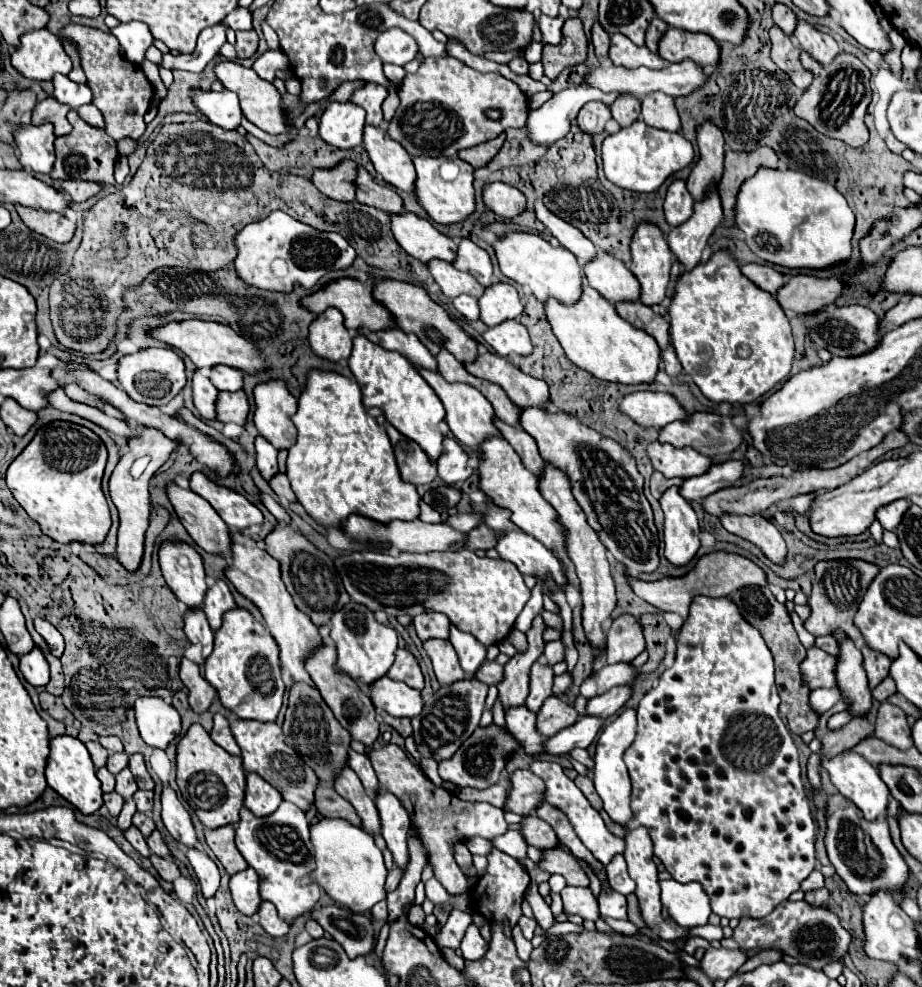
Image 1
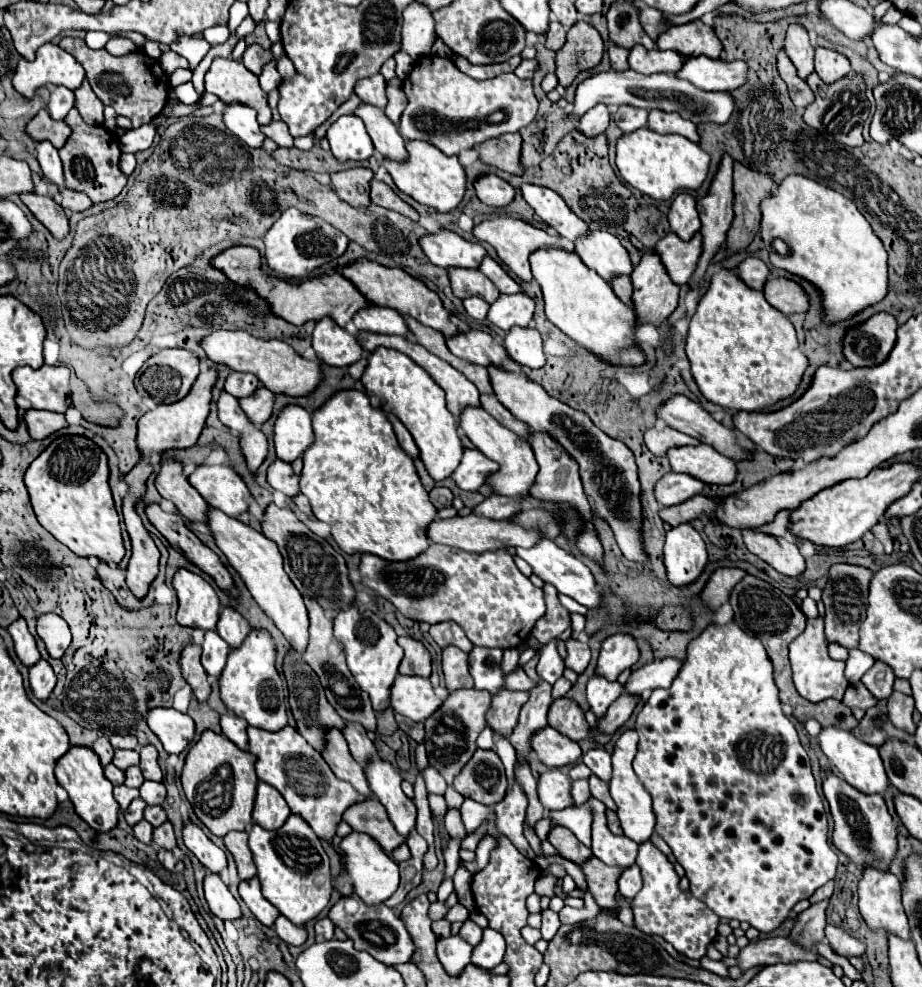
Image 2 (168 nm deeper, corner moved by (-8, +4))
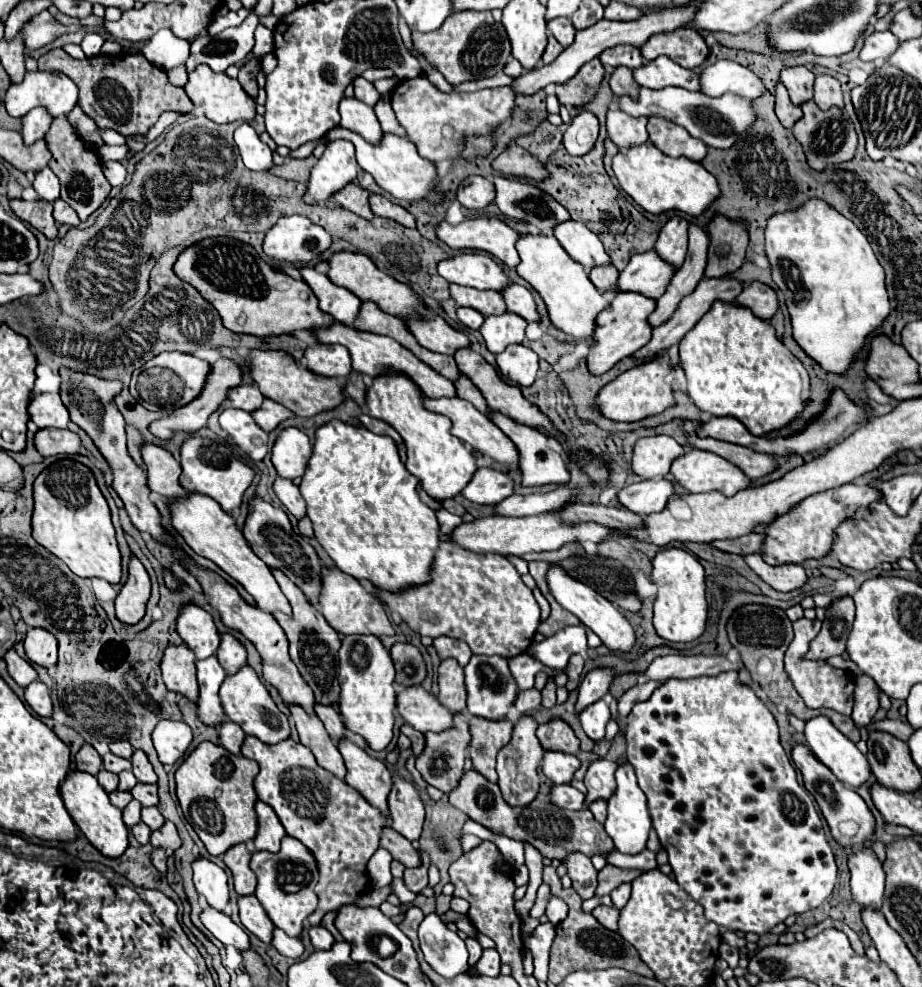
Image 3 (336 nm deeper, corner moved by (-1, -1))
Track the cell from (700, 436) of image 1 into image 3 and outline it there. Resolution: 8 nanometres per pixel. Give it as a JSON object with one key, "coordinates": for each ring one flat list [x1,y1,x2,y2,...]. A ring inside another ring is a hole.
{"coordinates":[[654,435,638,439,634,445,632,455,632,471,642,479,656,479,664,477,670,471,670,465,674,459,682,455,684,447,680,447,672,437,668,435]]}

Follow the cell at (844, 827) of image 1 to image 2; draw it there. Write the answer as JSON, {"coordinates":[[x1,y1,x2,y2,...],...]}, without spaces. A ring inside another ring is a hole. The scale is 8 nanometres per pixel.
{"coordinates":[[827,772,827,778,823,782,823,794,831,806,831,816,835,822,835,848,841,850,849,858,849,862,853,862,859,870,877,868,881,872,889,872,889,866,897,856,897,828,893,826,893,818,887,810,883,796,867,796,849,786,833,772]]}

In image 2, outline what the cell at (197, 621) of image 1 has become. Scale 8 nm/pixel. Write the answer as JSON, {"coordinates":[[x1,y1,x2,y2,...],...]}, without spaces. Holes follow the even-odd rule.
{"coordinates":[[205,632,205,640,201,648,203,648,203,656,201,656,203,668,207,670,207,674,219,676,227,660,229,646,225,646,225,640,217,632]]}

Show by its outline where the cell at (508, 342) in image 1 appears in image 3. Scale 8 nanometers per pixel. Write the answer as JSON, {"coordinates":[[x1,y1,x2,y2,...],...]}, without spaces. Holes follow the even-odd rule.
{"coordinates":[[510,345,496,355,498,369,504,377,520,387,528,387,538,375,538,355,524,345]]}

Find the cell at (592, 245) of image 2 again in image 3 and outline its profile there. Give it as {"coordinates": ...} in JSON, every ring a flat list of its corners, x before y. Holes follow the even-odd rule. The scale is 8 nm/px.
{"coordinates":[[568,219,566,223,558,223,554,227,554,237,566,249,566,253,574,261,582,263,586,269,610,263,610,257,604,251,602,241,584,223,572,219]]}

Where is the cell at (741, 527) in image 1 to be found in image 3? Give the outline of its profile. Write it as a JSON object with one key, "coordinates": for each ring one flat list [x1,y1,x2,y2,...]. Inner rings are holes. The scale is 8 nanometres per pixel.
{"coordinates":[[760,553,756,555,746,555,744,557,748,567,764,581,768,583,772,589,788,593,794,589,800,589,806,583,806,571,802,565,778,565,778,567,770,567]]}

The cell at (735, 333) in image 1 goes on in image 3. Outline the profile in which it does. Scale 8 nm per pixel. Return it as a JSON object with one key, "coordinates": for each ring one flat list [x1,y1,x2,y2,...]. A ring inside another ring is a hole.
{"coordinates":[[714,303,682,339,680,365,688,379,688,395,700,411,736,417,758,437,790,425,810,399,810,381,804,365,776,337,774,327,746,307]]}

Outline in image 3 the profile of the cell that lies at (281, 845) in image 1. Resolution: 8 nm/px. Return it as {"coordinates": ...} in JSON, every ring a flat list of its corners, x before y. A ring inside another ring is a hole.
{"coordinates":[[284,837,282,847,278,853,268,853,268,851,256,851,250,861,252,871,258,877,258,887,256,887,256,897,266,909,268,917,272,923,278,927,274,929,274,939,272,945,286,957,298,959,304,953,304,945,298,939,306,917,316,909,318,897,314,893,314,885,318,881,318,867,316,859,312,853,294,837]]}

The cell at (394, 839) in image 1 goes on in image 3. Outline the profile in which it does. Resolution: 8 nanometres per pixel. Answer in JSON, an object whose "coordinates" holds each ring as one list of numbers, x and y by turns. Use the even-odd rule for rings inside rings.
{"coordinates":[[340,739,338,749,348,769,344,781,358,793,362,793,364,799,370,799,370,803,378,807,384,815,388,815,386,799,392,787,390,769,348,739]]}

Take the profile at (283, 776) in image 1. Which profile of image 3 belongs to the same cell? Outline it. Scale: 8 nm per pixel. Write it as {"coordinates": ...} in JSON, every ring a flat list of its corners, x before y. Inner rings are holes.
{"coordinates":[[246,737,242,755,258,761,260,765,260,773,254,779,258,799,268,803,282,821,286,833,300,839,300,843,304,843,316,857,318,907,308,917,308,923,320,925,328,911,350,905,356,901,356,897,370,891,366,863,380,847,382,829,388,825,388,817,372,807,348,783,322,769,312,751,302,743,286,739,276,745,268,745,258,737]]}

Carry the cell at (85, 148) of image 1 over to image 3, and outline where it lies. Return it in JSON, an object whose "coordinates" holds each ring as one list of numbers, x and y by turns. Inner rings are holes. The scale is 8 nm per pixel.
{"coordinates":[[58,117,52,121,50,131,46,133,44,141,52,153,48,167,54,171,54,175,60,179,60,185,62,185,62,199,78,213,80,221,86,221,106,201,106,197,112,189,102,173,102,163,100,163,96,151,88,149,82,143,78,133,72,129,68,119,64,119,64,117]]}

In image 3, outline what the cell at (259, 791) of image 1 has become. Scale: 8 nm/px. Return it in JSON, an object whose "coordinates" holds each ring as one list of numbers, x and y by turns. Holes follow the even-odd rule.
{"coordinates":[[262,801,256,803,256,813,258,813,258,833,256,833,256,837,254,837,256,849,258,849,258,851,270,851,270,853,278,851,280,841,282,841,282,837,286,835,280,819,278,819,278,817,274,815,274,811,272,811,266,803,262,803]]}

